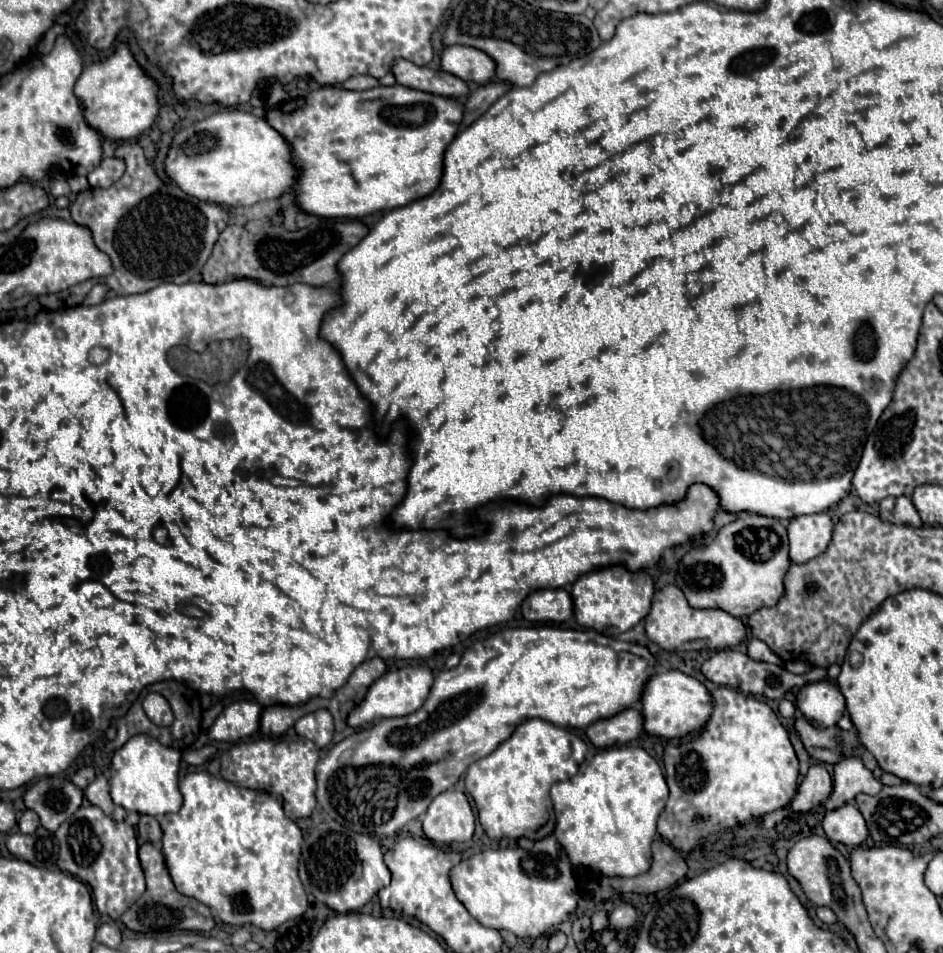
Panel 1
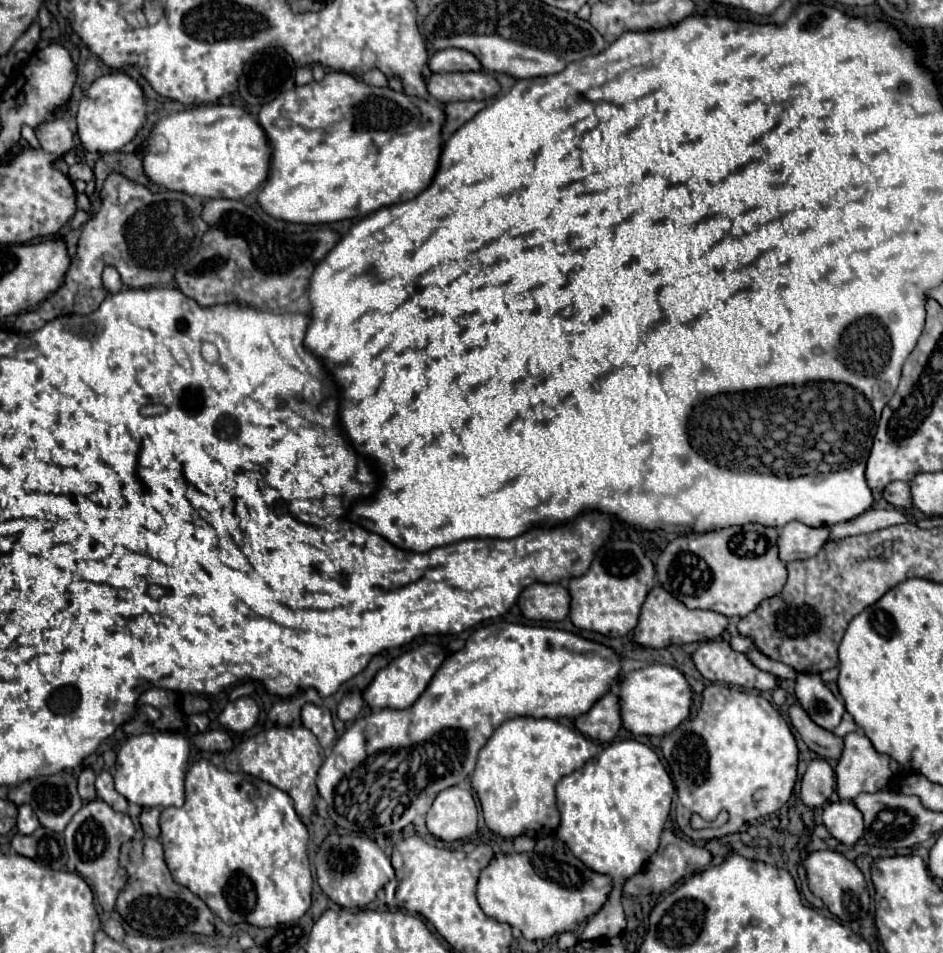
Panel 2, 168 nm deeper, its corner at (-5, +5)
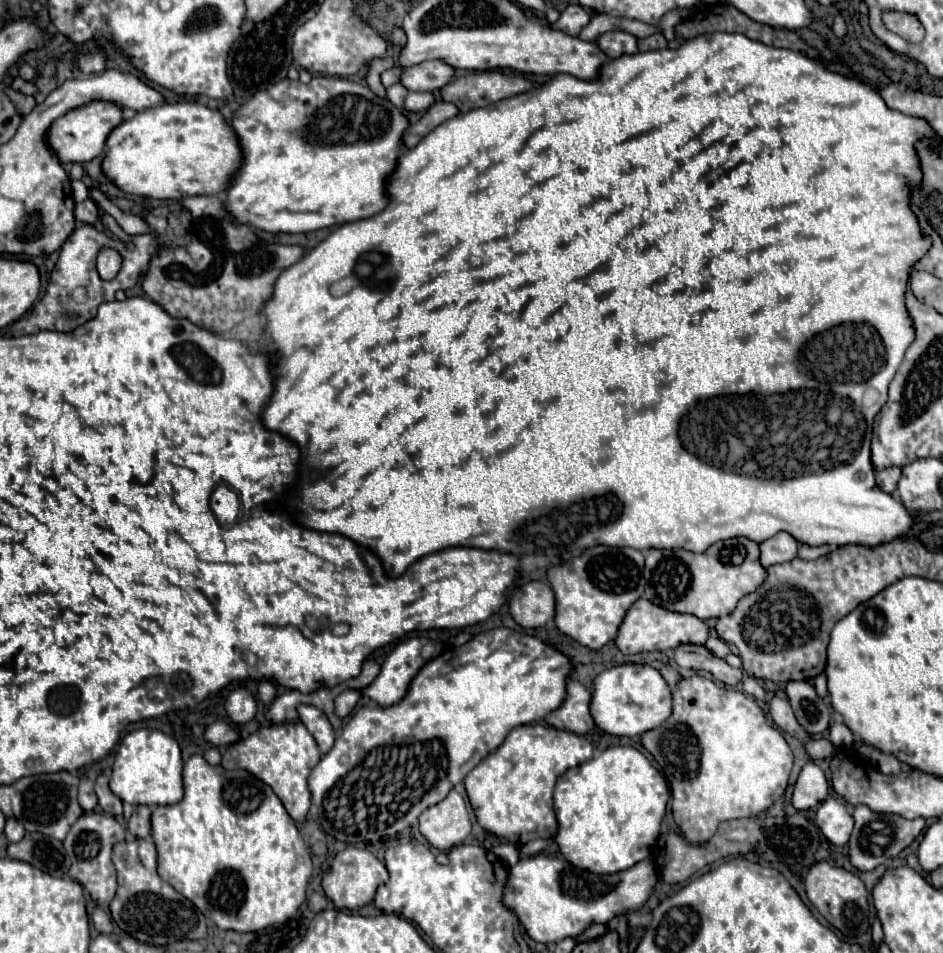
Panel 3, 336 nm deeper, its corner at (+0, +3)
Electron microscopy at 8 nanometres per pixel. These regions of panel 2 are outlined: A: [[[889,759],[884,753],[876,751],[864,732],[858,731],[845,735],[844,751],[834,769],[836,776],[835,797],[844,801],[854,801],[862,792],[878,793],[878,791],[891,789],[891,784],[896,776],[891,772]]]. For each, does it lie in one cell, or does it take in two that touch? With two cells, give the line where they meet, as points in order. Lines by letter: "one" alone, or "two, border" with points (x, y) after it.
A: one

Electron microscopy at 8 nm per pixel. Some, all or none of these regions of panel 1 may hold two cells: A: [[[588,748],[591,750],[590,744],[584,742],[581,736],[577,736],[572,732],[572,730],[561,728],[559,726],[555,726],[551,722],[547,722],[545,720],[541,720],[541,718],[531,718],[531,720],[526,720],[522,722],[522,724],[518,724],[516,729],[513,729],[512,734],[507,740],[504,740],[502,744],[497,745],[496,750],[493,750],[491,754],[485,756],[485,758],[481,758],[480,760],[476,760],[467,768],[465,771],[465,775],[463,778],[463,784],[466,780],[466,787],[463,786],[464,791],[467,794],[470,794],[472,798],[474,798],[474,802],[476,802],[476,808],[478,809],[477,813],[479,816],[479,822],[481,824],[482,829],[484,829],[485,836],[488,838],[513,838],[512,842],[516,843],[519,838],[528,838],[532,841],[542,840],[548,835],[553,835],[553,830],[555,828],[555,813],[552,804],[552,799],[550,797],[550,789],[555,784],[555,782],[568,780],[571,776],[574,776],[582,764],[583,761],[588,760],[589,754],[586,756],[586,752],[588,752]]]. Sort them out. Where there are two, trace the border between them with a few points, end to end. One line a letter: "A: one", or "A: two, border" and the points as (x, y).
A: one

